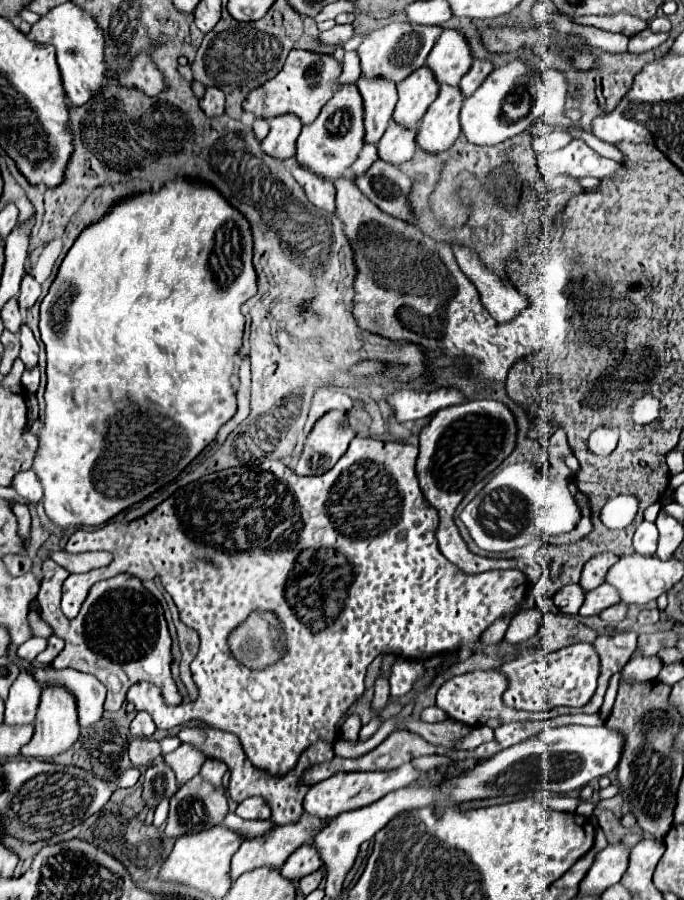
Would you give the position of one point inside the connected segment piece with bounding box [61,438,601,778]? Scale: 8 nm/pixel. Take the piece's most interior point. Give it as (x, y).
(223, 546)

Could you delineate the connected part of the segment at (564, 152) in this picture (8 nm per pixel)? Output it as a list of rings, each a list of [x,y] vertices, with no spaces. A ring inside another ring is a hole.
[[[575,138],[569,146],[561,148],[551,156],[551,164],[559,166],[559,172],[571,174],[575,178],[592,176],[595,178],[613,178],[621,166],[615,160],[599,156],[591,150],[585,140]]]

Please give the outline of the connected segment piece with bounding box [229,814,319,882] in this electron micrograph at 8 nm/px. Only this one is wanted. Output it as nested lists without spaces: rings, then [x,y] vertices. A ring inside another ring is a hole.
[[[303,814],[299,822],[295,824],[287,824],[287,826],[277,826],[275,832],[269,832],[269,836],[263,836],[259,840],[245,840],[239,850],[233,854],[233,860],[231,860],[231,872],[229,872],[229,878],[231,882],[235,882],[241,874],[253,870],[253,868],[259,868],[259,866],[267,866],[267,868],[275,868],[279,870],[285,860],[303,844],[309,844],[311,842],[311,836],[315,836],[315,828],[319,828],[319,818],[313,818],[313,816],[307,816]]]

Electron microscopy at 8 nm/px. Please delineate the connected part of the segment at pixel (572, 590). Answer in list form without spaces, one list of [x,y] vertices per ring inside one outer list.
[[[569,584],[555,594],[555,606],[565,614],[577,614],[583,604],[585,590],[579,584]]]

